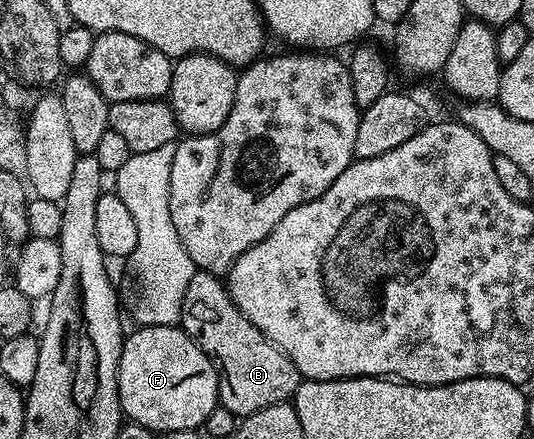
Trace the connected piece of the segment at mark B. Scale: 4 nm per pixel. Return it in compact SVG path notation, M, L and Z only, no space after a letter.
M196 271L193 279L189 279L179 321L182 329L214 361L219 371L219 404L233 411L236 418L294 398L301 380L297 367L241 312L216 274Z

